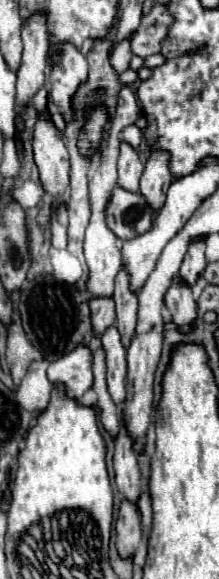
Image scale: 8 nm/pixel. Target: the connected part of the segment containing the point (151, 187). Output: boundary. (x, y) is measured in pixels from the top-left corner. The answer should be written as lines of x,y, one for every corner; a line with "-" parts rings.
164,151
152,153
148,163
144,165
144,173
140,179
140,193
154,215
158,215
160,207
164,207
164,195
168,193
172,179
174,177
168,171
168,153

